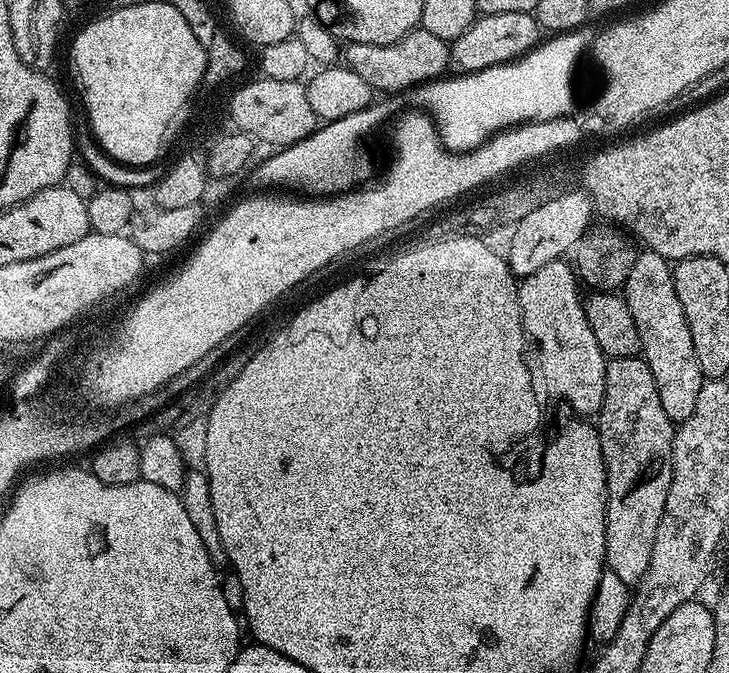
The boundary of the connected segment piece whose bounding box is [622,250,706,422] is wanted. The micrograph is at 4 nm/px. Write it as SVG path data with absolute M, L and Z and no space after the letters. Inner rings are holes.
M641 251L623 284L622 295L630 306L630 314L634 314L642 359L648 363L650 374L654 374L666 418L674 422L690 418L690 414L694 414L694 402L698 402L698 390L702 390L706 378L698 366L698 354L694 354L690 326L686 322L682 302L678 302L678 290L674 290L669 261L657 252Z

